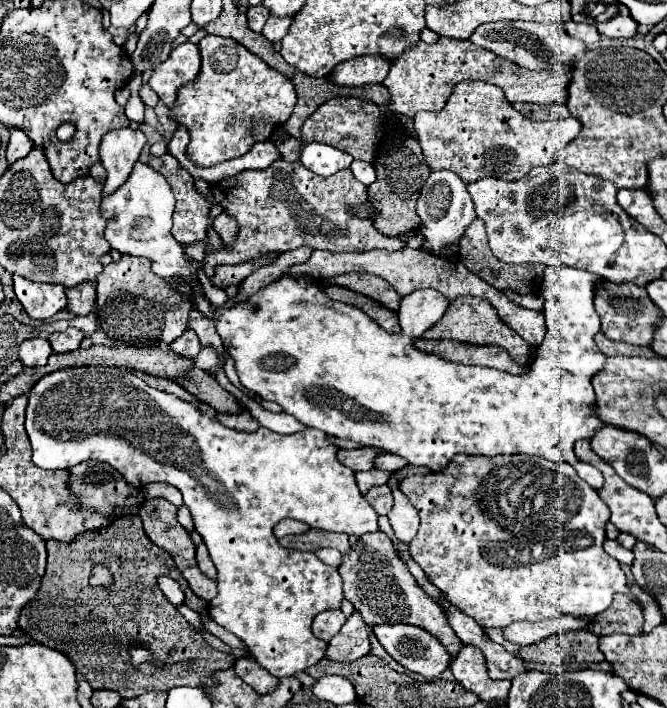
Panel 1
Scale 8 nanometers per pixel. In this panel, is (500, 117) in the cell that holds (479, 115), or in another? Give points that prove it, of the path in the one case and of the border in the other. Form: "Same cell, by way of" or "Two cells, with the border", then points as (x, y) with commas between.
Same cell, by way of (490, 115)

